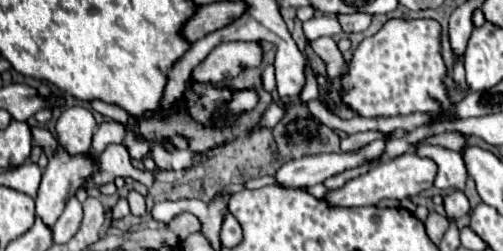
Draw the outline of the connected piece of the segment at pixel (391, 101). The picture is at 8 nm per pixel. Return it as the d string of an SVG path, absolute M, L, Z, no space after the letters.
M389 20L375 36L365 38L353 54L349 74L343 76L343 102L359 116L397 116L413 112L441 112L451 108L443 84L441 24L435 20Z

